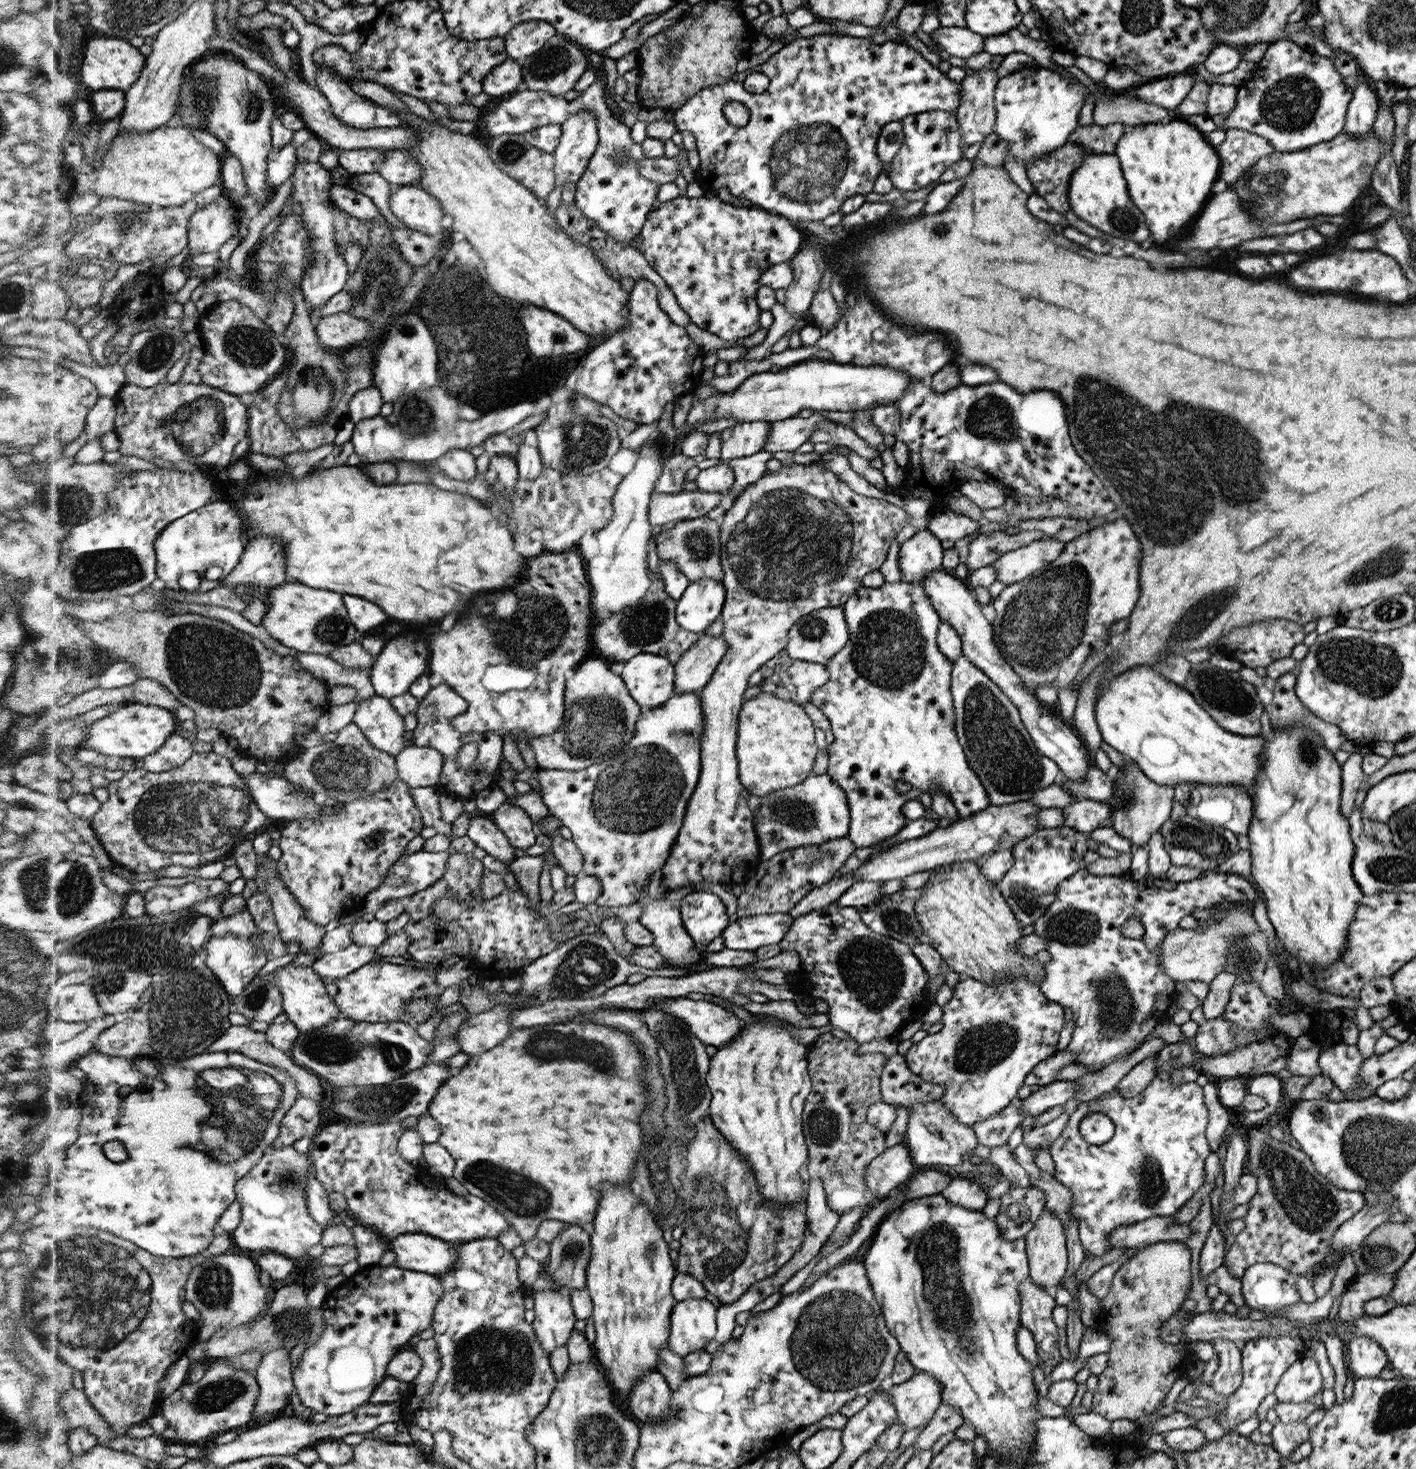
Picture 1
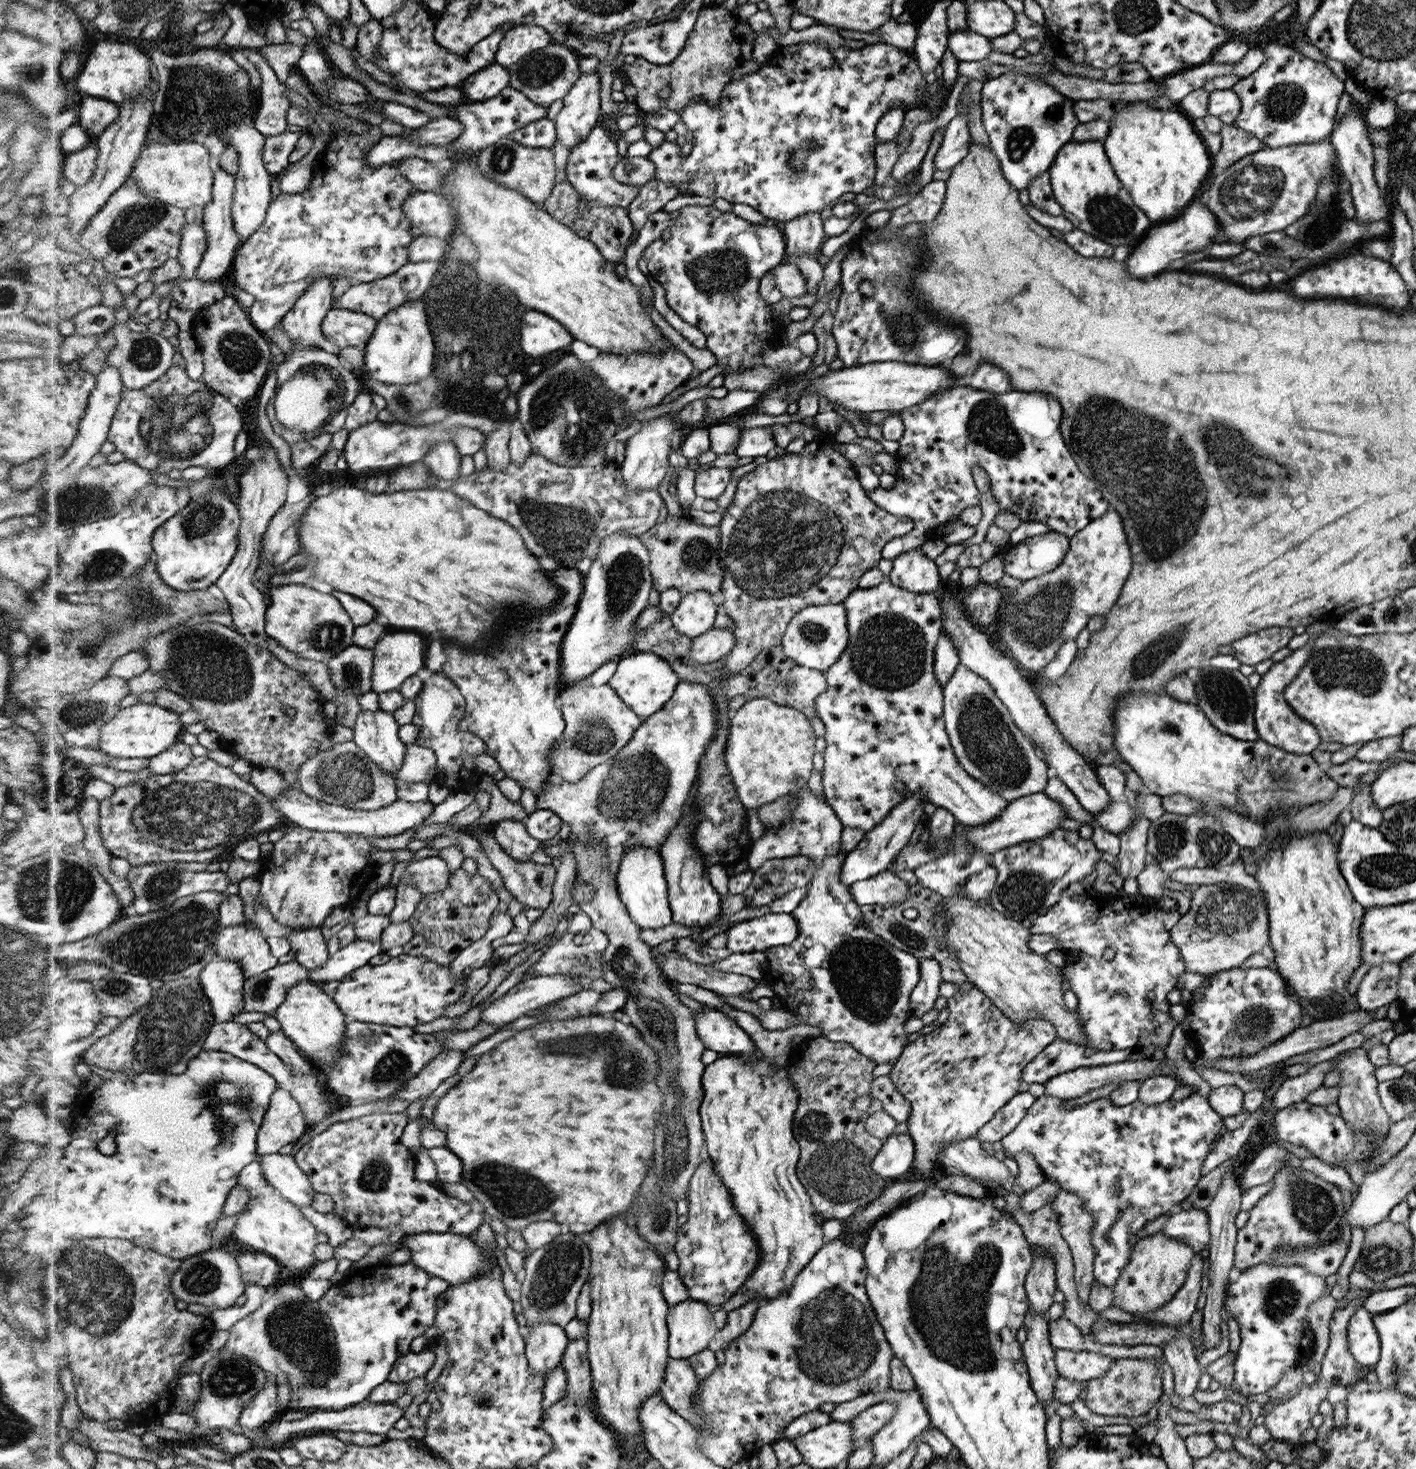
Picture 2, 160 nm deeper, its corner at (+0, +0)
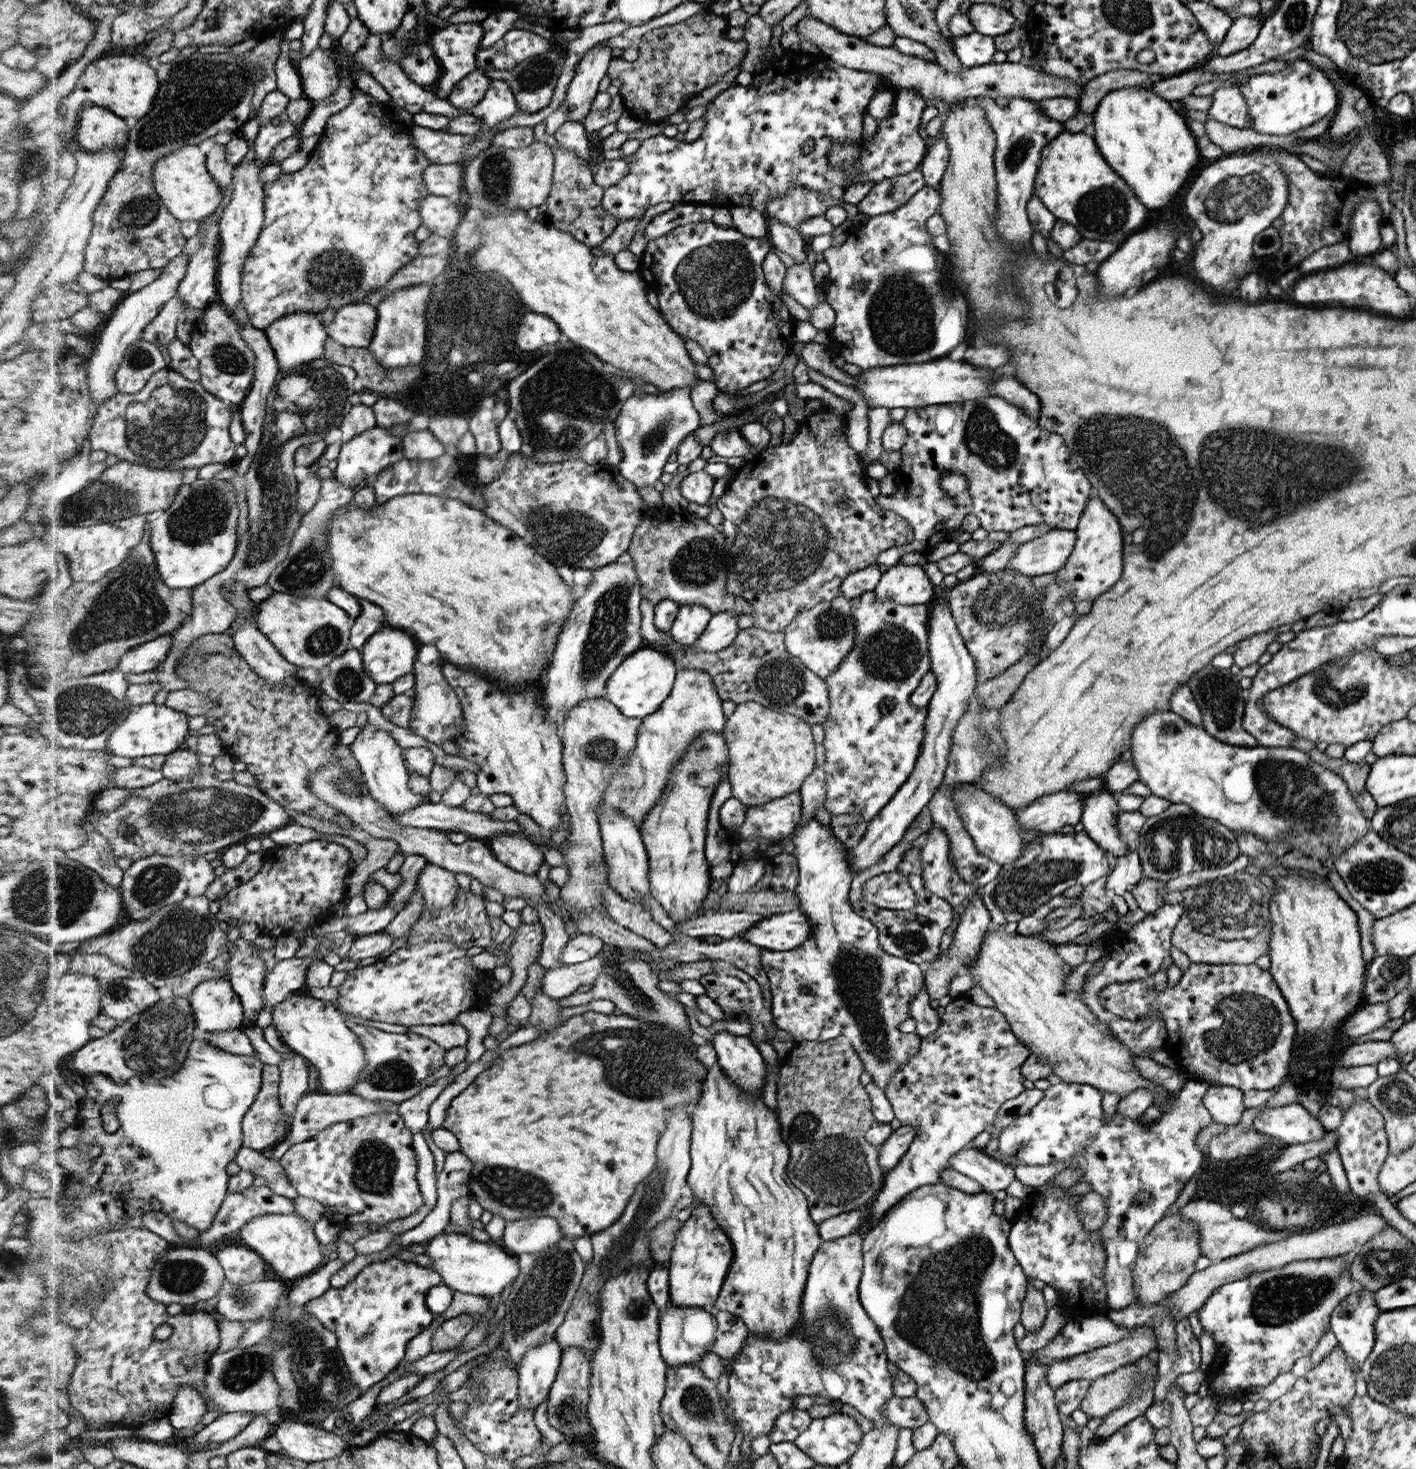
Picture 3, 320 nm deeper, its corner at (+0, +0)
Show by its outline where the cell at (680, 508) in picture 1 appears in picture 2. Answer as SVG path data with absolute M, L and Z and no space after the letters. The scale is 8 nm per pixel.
M532 455L526 458L522 466L511 462L511 467L504 472L494 472L490 468L475 471L469 476L456 478L449 490L456 496L470 500L476 507L498 516L514 526L524 537L528 548L536 556L549 556L557 561L558 566L574 568L584 558L591 560L599 554L603 539L613 534L627 533L640 536L657 524L664 504L664 499L656 491L632 491L622 476L622 468L616 463L605 463L594 467L568 466L553 464L546 457Z

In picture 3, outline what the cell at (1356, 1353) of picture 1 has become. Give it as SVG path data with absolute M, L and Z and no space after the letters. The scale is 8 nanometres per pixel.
M1372 1291L1351 1292L1338 1303L1329 1318L1329 1330L1334 1332L1338 1346L1361 1365L1375 1341L1375 1322L1381 1310Z

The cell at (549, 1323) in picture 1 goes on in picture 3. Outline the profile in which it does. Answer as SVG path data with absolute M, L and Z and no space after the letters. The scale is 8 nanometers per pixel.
M553 1338L525 1352L519 1362L520 1409L536 1409L547 1400L550 1387L557 1375L563 1349Z

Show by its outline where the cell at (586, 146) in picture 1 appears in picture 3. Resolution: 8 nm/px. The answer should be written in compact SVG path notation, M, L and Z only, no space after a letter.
M599 43L592 46L576 63L574 76L567 88L564 104L569 108L567 121L583 122L592 111L592 102L599 93L598 84L607 75L610 61L613 59L611 48Z

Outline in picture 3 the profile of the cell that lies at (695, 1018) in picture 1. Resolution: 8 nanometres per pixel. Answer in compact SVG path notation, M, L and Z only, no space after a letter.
M720 1031L710 1043L718 1057L716 1066L724 1070L728 1078L749 1094L761 1094L766 1084L766 1066L752 1040Z

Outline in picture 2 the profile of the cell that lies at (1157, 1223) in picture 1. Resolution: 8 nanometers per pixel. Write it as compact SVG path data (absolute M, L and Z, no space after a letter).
M1182 1210L1171 1215L1161 1231L1191 1245L1196 1252L1211 1244L1210 1218L1205 1210Z

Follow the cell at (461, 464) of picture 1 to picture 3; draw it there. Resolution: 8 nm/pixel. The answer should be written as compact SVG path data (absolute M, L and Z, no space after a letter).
M428 430L413 431L401 435L404 459L434 460L445 453L445 447Z

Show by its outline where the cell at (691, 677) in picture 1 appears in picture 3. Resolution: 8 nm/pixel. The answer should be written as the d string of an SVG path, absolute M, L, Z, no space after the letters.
M724 611L715 613L706 630L699 636L698 642L694 644L696 648L707 653L728 648L739 633L738 616L742 612Z

